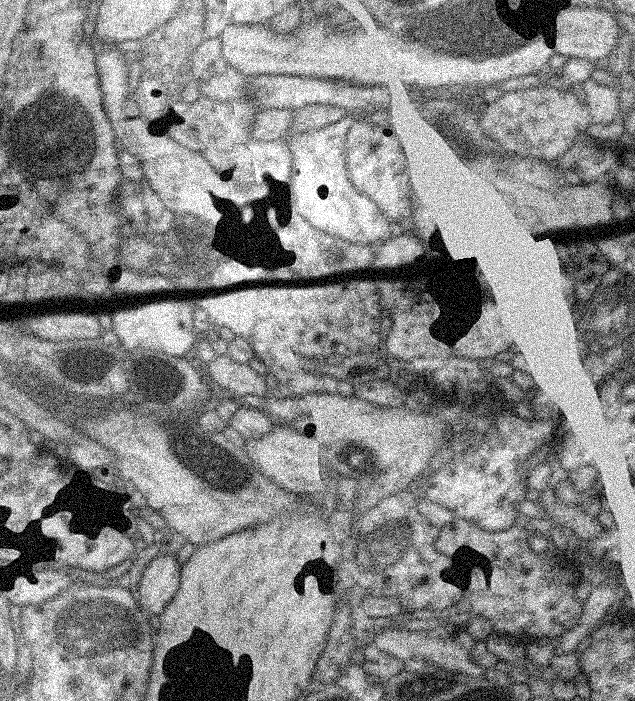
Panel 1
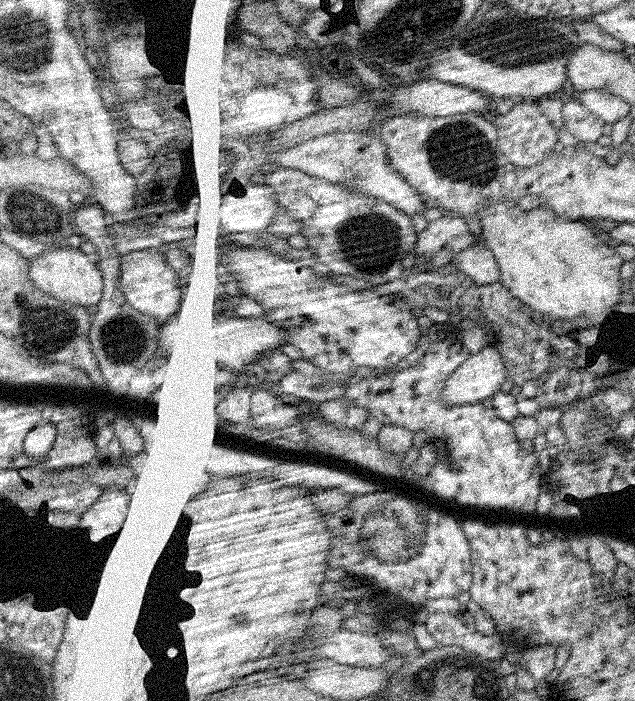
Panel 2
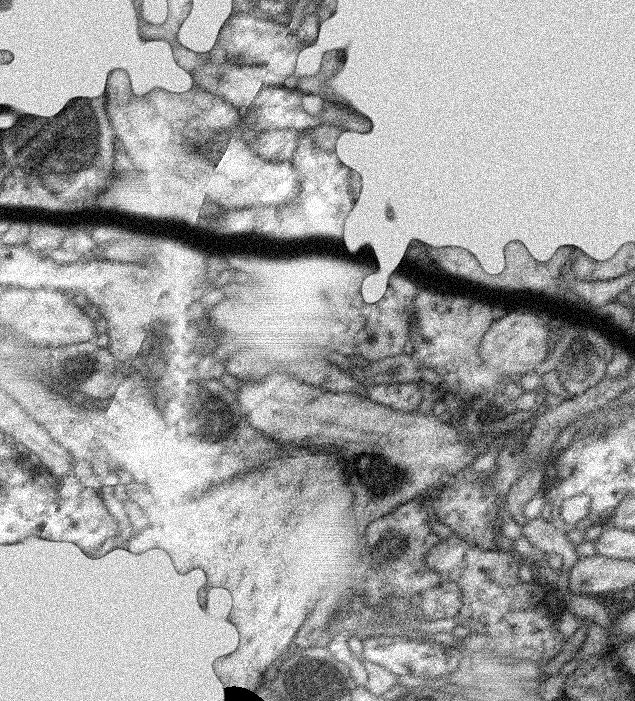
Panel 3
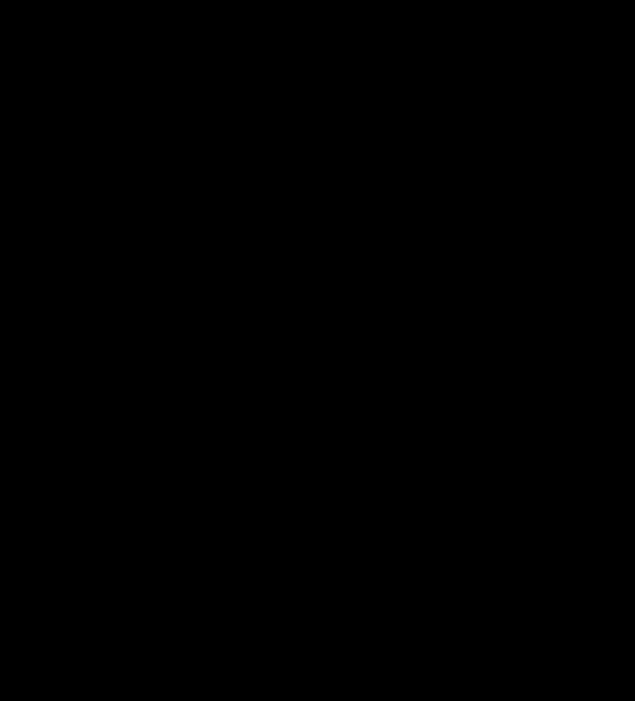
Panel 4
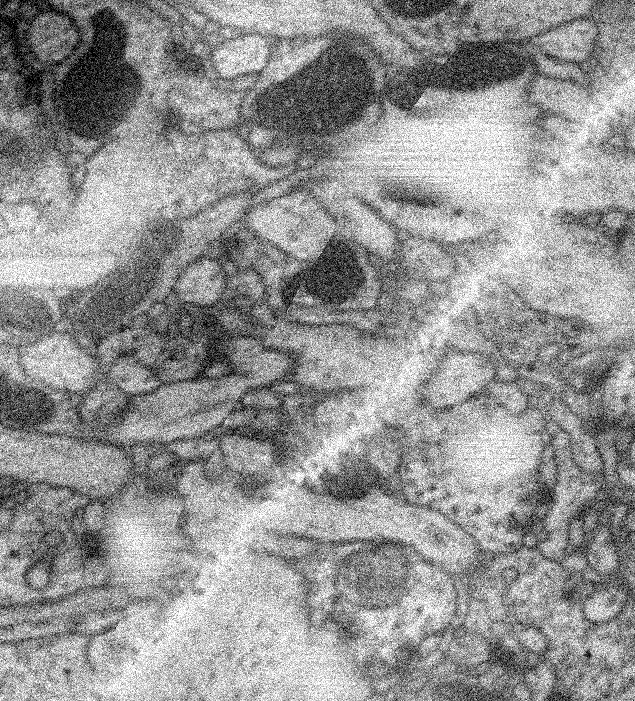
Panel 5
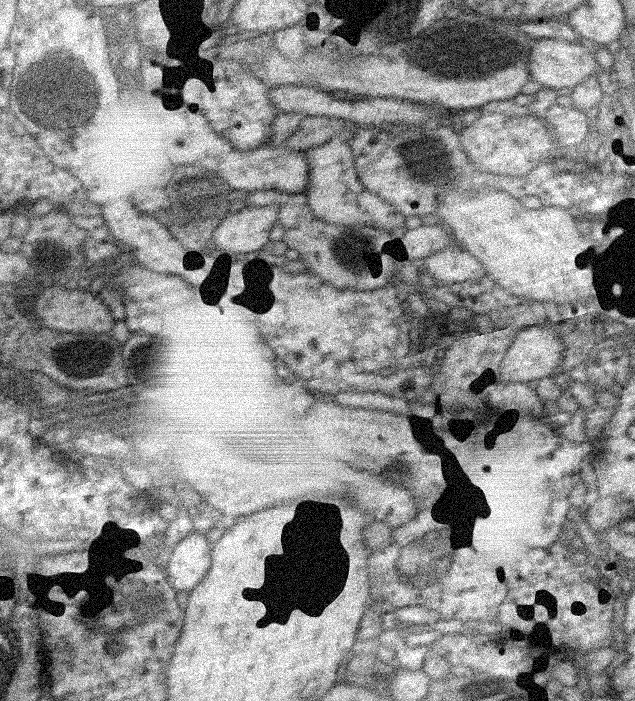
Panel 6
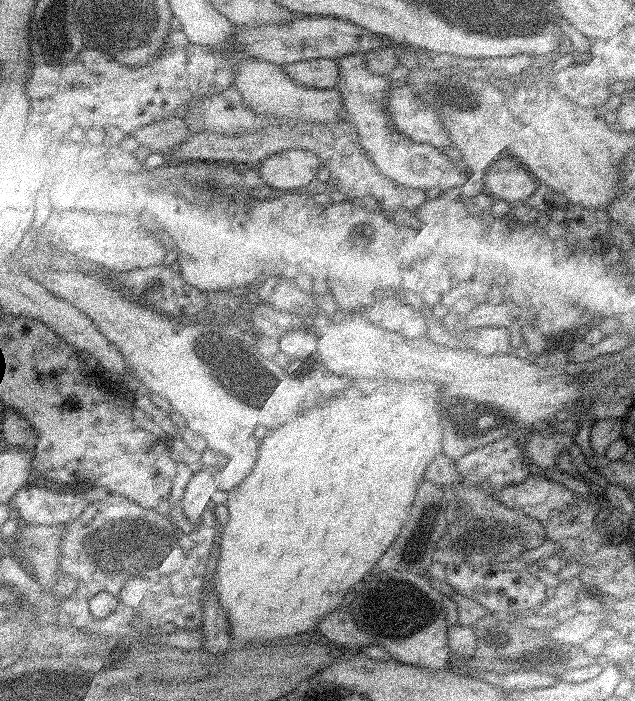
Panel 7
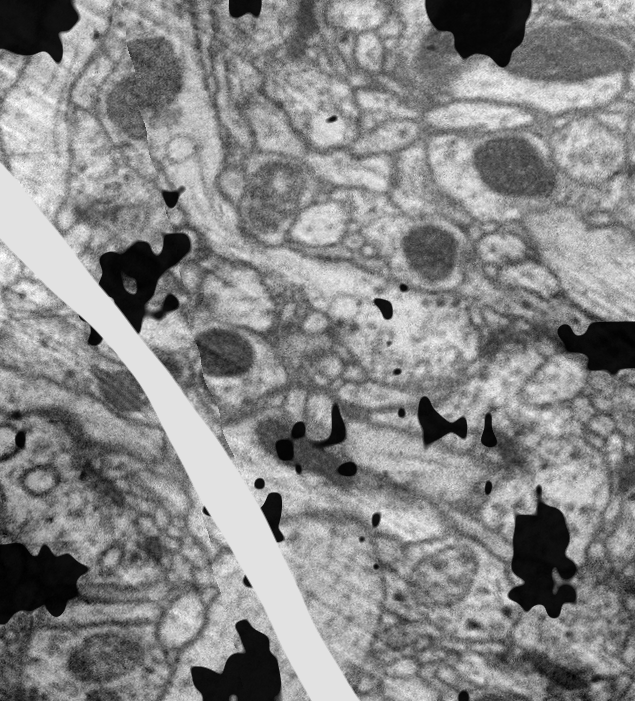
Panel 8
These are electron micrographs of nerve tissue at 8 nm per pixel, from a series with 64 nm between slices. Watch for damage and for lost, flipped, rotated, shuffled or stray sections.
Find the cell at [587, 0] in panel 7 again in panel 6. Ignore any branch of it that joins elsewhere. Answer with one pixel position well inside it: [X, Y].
[561, 65]

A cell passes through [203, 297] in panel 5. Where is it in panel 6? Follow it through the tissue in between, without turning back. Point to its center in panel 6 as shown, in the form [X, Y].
[248, 231]

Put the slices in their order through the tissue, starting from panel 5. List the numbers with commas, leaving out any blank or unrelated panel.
5, 2, 8, 6, 1, 3, 7

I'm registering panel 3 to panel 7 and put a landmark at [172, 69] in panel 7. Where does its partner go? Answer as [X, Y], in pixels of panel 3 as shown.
[110, 197]

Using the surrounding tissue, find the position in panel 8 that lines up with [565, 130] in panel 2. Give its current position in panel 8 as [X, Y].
[633, 146]

